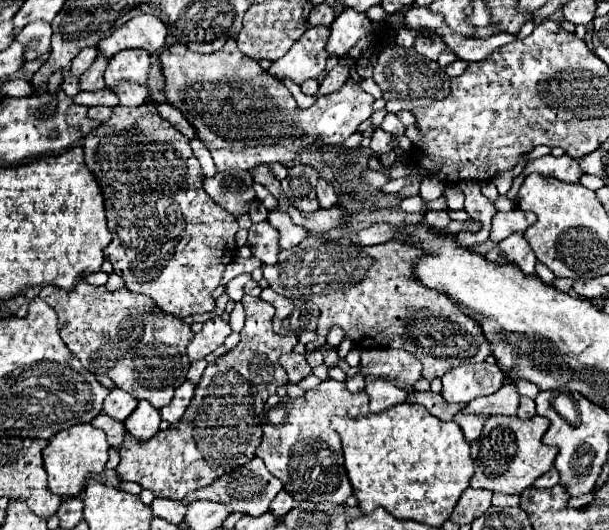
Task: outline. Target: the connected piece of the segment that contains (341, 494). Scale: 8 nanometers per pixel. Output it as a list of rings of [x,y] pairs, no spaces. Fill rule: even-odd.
[[[325,379],[315,389],[309,389],[301,397],[285,397],[285,399],[269,399],[263,409],[263,439],[257,449],[257,457],[261,457],[267,469],[283,481],[285,491],[297,501],[313,501],[323,503],[331,501],[335,505],[343,505],[347,497],[353,495],[353,487],[347,479],[347,471],[343,467],[343,451],[339,435],[329,427],[329,419],[333,415],[367,415],[369,413],[369,397],[361,393],[349,393],[345,383]],[[273,407],[285,409],[283,423],[271,423],[269,411]]]

